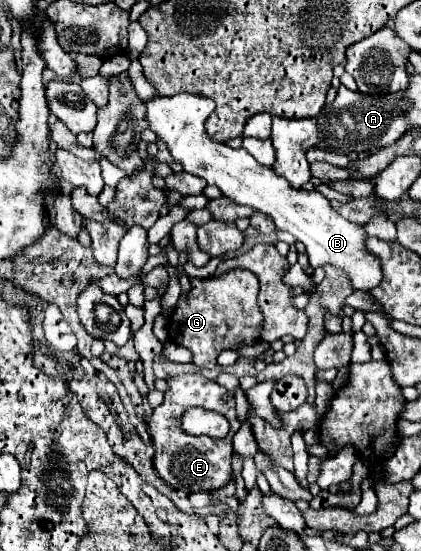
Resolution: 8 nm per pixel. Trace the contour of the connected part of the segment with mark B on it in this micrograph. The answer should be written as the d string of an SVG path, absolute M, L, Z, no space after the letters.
M176 94L170 98L154 98L146 102L146 118L150 122L150 130L154 130L166 142L172 158L182 162L186 172L218 186L220 192L236 204L244 204L272 216L278 230L294 234L306 246L312 268L324 264L342 268L350 278L354 290L368 292L370 288L378 286L382 270L378 258L366 252L366 230L358 224L348 222L336 210L332 210L324 194L316 190L298 190L286 178L278 176L272 168L258 164L246 150L234 150L208 138L204 120L212 114L212 110L214 100L196 94Z

